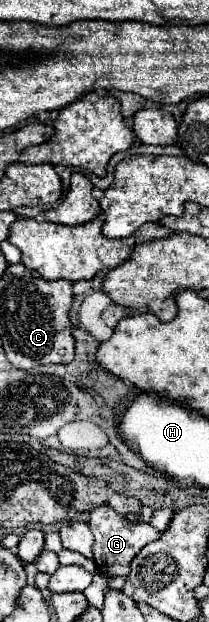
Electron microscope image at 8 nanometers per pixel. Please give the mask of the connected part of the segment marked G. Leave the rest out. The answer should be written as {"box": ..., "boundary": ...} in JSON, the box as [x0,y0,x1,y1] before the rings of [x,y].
{"box":[88,507,162,577],"boundary":[[[96,507],[90,511],[88,521],[92,533],[94,533],[94,561],[100,573],[108,573],[112,577],[116,575],[128,575],[130,573],[130,561],[140,553],[140,549],[152,541],[156,541],[162,533],[154,529],[150,523],[132,523],[126,517],[120,517],[112,507]]]}

